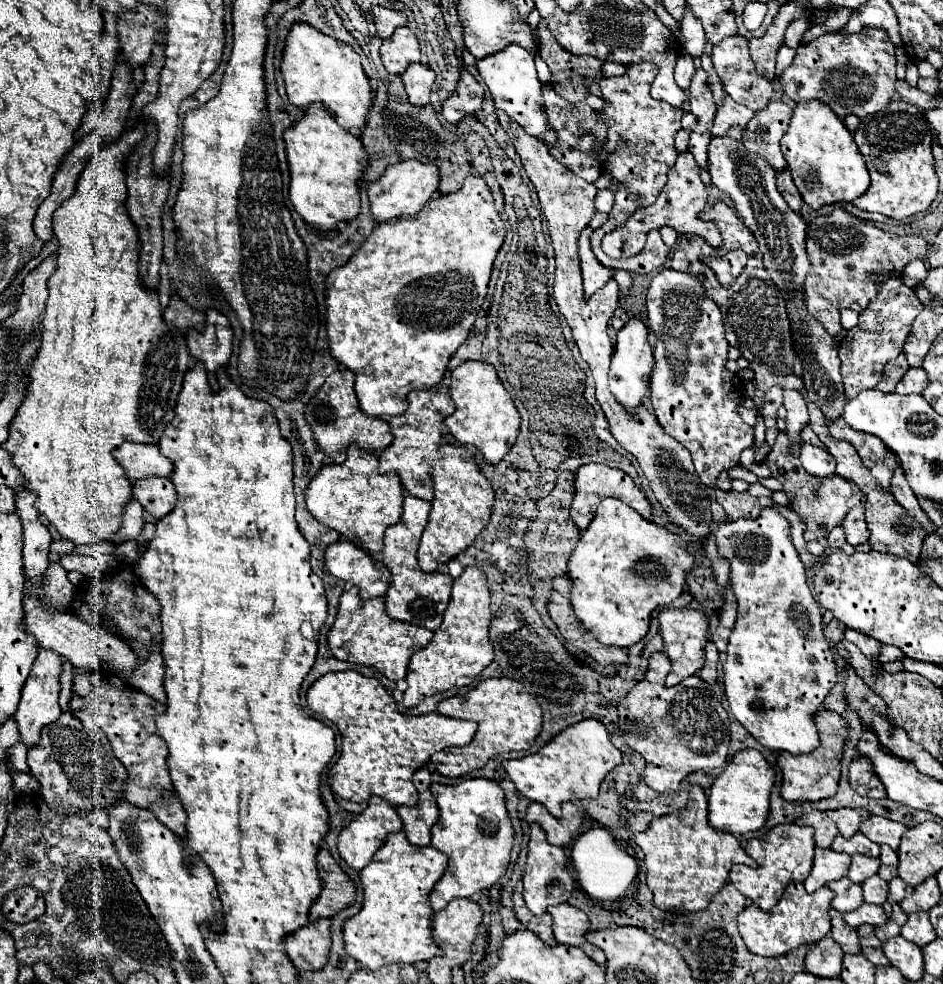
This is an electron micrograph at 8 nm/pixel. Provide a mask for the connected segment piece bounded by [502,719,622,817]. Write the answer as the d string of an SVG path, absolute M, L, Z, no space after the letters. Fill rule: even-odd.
M584 719L560 731L536 755L504 761L502 767L524 797L542 803L554 817L560 817L560 803L596 797L604 775L620 761L622 753L612 745L606 727L596 719Z

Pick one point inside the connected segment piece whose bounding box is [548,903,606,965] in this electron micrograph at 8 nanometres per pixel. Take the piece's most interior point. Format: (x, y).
(570, 924)

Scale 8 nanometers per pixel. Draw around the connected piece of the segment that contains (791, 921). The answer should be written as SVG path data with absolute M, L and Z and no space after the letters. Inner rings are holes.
M790 883L782 899L770 911L760 911L760 907L748 905L738 915L738 931L752 953L762 957L780 957L804 943L816 943L830 933L830 915L828 915L830 901L832 901L830 887L822 887L814 893L808 893L802 883Z

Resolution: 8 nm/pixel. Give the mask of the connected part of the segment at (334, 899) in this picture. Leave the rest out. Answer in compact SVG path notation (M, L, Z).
M320 849L316 855L318 875L322 879L322 893L310 907L310 921L314 923L320 917L332 917L346 905L354 901L354 883L340 869L328 849Z

